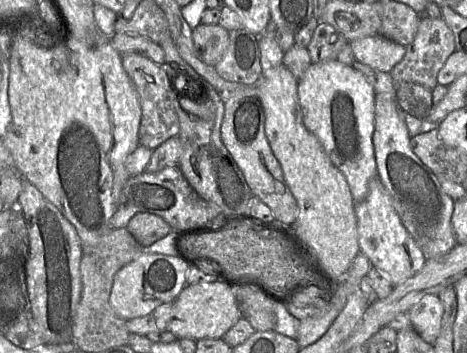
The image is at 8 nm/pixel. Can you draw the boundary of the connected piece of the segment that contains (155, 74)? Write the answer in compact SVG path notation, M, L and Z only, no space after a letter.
M137 53L122 55L123 67L131 78L140 99L141 122L139 128L140 145L154 150L171 137L178 136L180 123L178 115L171 104L171 78L164 65Z

